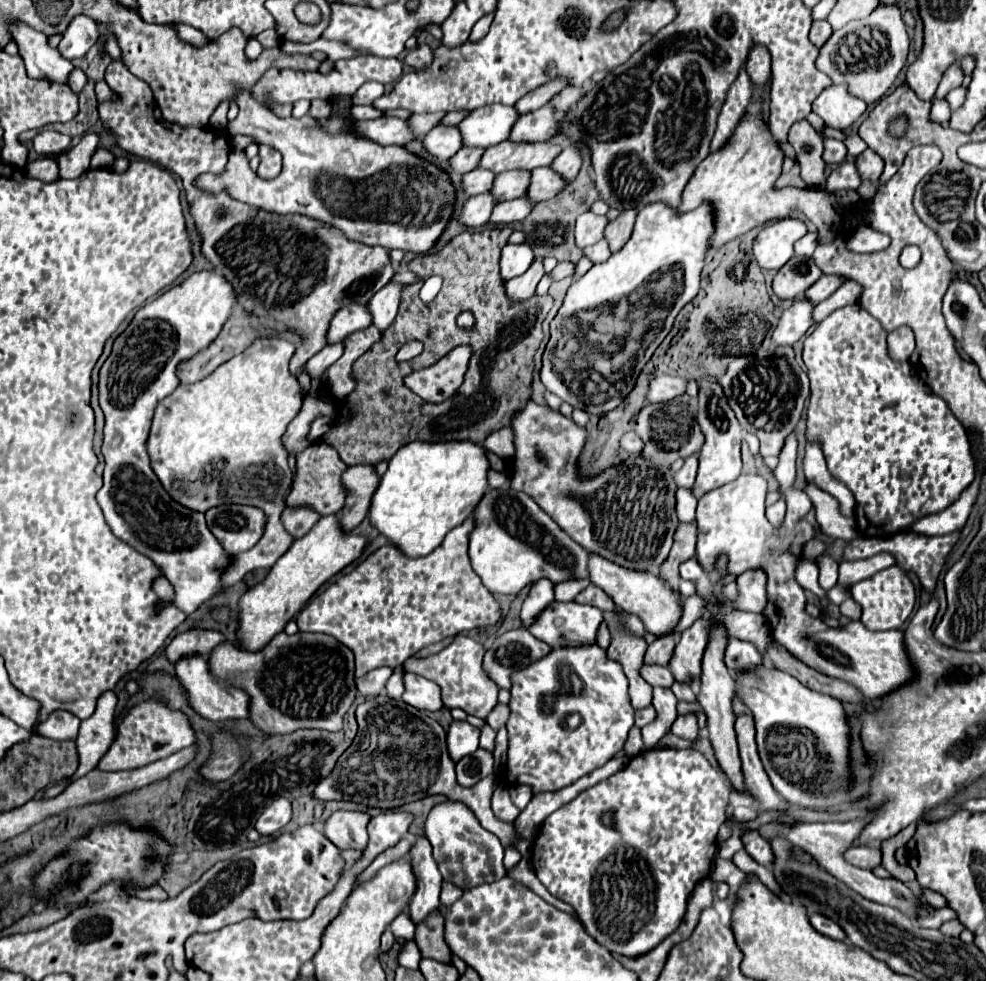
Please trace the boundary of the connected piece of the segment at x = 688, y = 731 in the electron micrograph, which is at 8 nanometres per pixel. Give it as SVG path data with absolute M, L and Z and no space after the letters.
M685 714L685 716L677 716L677 720L671 726L671 734L685 738L685 740L695 740L697 738L697 722L695 722L695 714Z

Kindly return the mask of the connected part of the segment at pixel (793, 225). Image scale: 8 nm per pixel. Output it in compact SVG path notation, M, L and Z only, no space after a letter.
M783 218L765 226L753 242L753 254L761 268L781 270L793 256L793 244L807 234L801 220Z

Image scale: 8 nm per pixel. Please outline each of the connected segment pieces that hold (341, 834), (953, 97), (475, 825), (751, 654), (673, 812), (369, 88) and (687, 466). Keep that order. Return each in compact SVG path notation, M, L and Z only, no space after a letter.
M339 810L325 822L325 836L339 850L363 850L367 846L367 824L371 816L365 812Z
M959 86L959 88L951 90L951 92L947 94L947 102L949 102L949 108L951 108L951 110L957 110L957 108L965 102L965 88Z
M443 802L429 812L425 834L433 846L433 858L445 882L459 888L473 888L483 882L495 882L505 876L503 868L503 846L499 838L479 826L479 820L461 802Z
M729 640L727 648L725 648L725 666L729 668L729 672L739 674L743 670L749 670L753 666L761 666L765 656L755 648L753 642L745 642L745 640Z
M653 748L645 750L639 756L635 756L623 770L615 772L613 776L601 780L597 786L589 788L587 792L579 794L573 802L553 812L541 826L541 832L537 834L531 850L531 862L537 878L541 884L559 900L569 904L579 920L583 922L589 936L593 936L603 948L607 948L613 954L621 954L627 958L637 958L653 950L659 942L663 942L669 934L673 934L679 928L679 922L683 920L683 914L687 910L687 900L695 884L709 876L711 862L717 854L717 832L719 826L725 822L725 808L729 802L729 784L721 778L721 774L705 760L705 756L693 748L687 750L671 750L671 748Z
M367 82L363 84L355 94L353 94L353 104L373 104L375 98L379 98L383 94L383 86L379 86L377 82Z
M699 454L689 456L689 458L685 460L685 464L683 464L683 468L675 474L675 480L679 482L681 488L691 488L691 486L693 486L695 476L697 476L697 458L699 458Z

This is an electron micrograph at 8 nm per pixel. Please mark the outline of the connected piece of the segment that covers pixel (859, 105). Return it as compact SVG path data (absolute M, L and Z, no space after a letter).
M845 84L829 86L813 102L813 112L819 114L827 126L837 130L849 128L855 120L863 116L865 110L867 110L867 104L851 96Z

